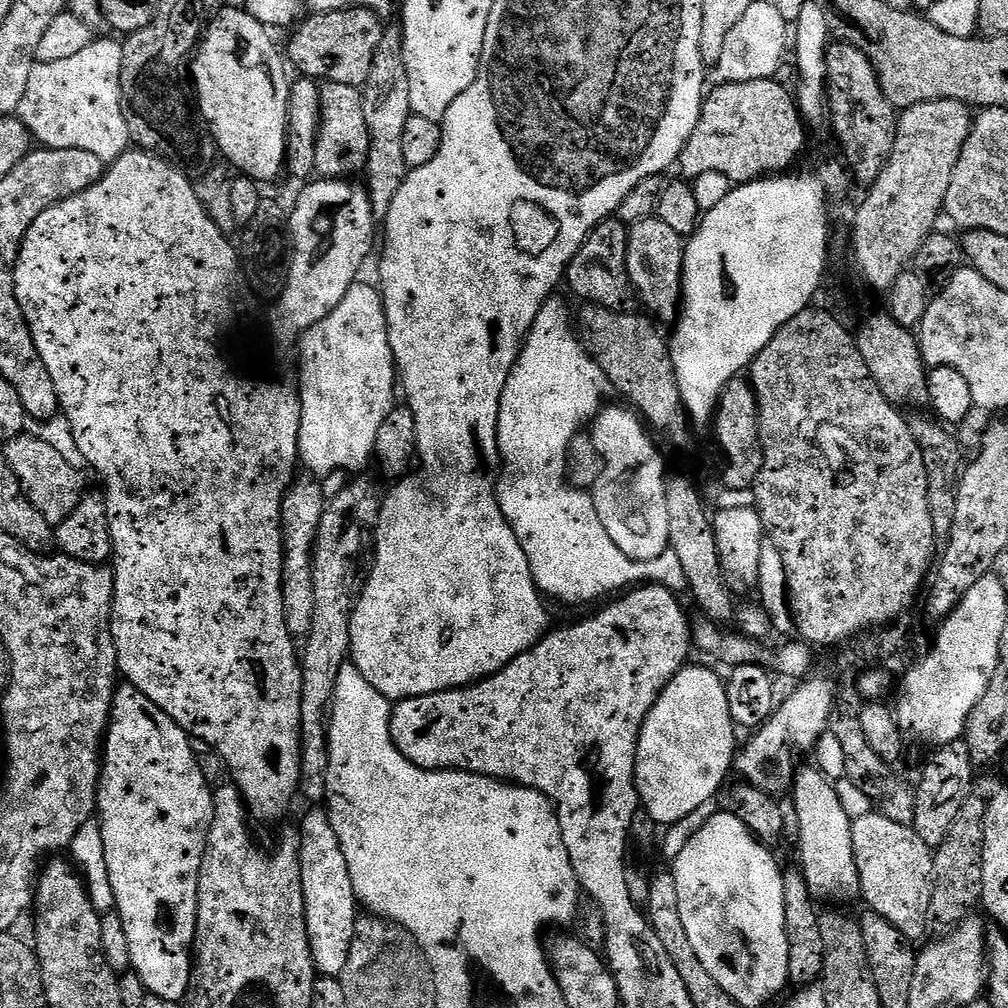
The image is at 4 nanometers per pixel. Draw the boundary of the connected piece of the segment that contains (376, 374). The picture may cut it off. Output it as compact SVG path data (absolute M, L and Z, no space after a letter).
M363 282L353 284L346 298L338 302L331 314L304 333L299 352L298 387L302 406L299 463L303 467L305 464L316 478L331 477L328 476L331 472L359 473L356 471L366 467L368 459L373 459L378 426L386 422L386 414L390 414L398 404L398 369L388 345L388 323L379 287L372 285L371 288Z

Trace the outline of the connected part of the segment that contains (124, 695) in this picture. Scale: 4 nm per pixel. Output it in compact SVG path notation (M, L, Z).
M124 682L116 689L116 696L112 699L112 719L108 726L108 734L104 738L102 745L102 763L100 765L100 795L98 797L98 819L100 821L100 829L102 830L102 846L106 846L106 867L109 871L110 883L113 887L114 898L116 899L116 905L114 911L120 916L122 922L125 924L125 932L127 935L127 941L130 946L130 958L132 959L131 971L138 974L138 978L142 978L144 987L148 989L149 993L158 998L166 998L167 1000L174 1000L177 1002L183 1001L184 997L188 995L188 987L190 986L190 978L192 977L192 965L194 963L194 945L196 943L196 911L198 910L198 878L200 877L200 871L202 870L202 858L206 854L206 842L208 841L208 835L210 834L210 826L214 822L214 802L212 797L214 795L213 785L203 778L200 769L198 768L198 762L196 761L197 749L192 749L193 741L190 739L187 732L180 727L179 724L173 722L158 705L154 702L150 702L150 698L146 698L146 694L142 694L130 683Z

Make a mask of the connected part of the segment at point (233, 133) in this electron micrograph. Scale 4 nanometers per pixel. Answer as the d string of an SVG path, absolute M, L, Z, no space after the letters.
M221 7L208 22L190 64L190 75L198 105L199 119L206 125L221 157L229 160L237 173L246 175L257 182L276 180L286 168L286 134L288 133L288 90L289 69L285 57L272 41L269 25L258 22L243 7Z

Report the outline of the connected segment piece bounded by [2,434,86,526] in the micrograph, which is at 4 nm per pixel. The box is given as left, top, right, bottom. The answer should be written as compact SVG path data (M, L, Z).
M25 434L16 436L3 445L2 455L8 460L8 465L14 470L26 498L46 518L46 522L53 526L61 524L70 516L74 506L78 506L80 497L86 491L84 480L80 472L51 444L40 436Z

